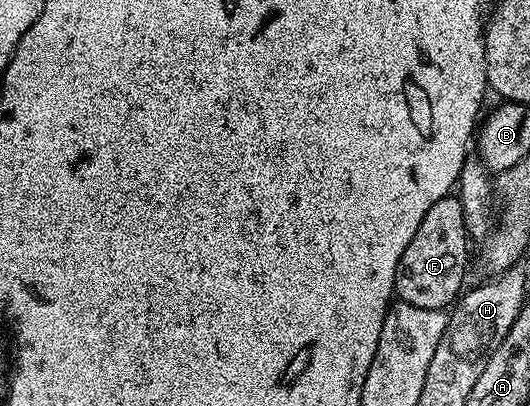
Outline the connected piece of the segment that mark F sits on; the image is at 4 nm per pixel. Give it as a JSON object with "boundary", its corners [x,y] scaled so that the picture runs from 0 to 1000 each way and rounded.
{"boundary":[[[862,483],[832,488],[808,512],[800,542],[792,542],[792,562],[785,562],[785,581],[770,611],[755,631],[755,650],[747,660],[747,690],[743,692],[743,722],[753,736],[785,759],[808,759],[809,764],[842,764],[855,756],[860,736],[874,722],[872,692],[879,685],[879,544],[875,542],[875,512],[872,490]]]}

